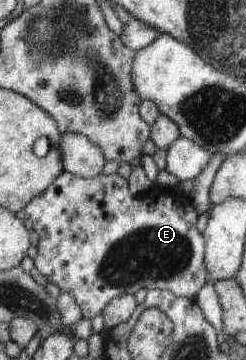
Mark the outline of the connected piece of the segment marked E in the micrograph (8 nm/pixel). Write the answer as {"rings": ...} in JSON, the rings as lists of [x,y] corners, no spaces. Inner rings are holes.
{"rings":[[[70,172],[60,174],[51,186],[45,191],[34,196],[24,207],[26,218],[32,221],[33,229],[38,233],[38,244],[36,245],[37,253],[34,255],[34,265],[46,279],[54,285],[58,285],[61,293],[68,293],[74,297],[84,319],[94,319],[96,315],[103,313],[103,309],[114,300],[115,297],[123,296],[124,294],[134,295],[139,289],[160,290],[176,294],[176,297],[185,297],[194,299],[196,293],[202,289],[206,283],[206,268],[202,259],[204,257],[204,240],[202,233],[196,227],[196,211],[195,207],[190,207],[190,203],[184,197],[174,197],[172,190],[158,191],[156,187],[150,189],[148,193],[142,195],[134,195],[128,187],[128,180],[116,174],[100,174],[92,178],[81,178],[73,176]]]}

